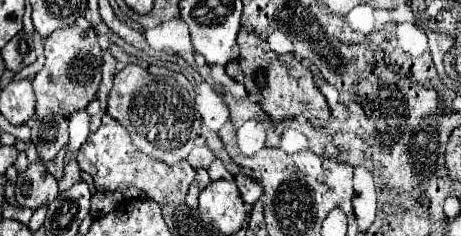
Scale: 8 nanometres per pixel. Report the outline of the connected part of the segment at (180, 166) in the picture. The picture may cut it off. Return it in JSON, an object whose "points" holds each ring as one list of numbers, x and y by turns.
{"points":[[108,114,102,116,100,128,96,132,92,132,88,136,86,144,78,150,76,160,78,160,80,170,88,172,94,178,96,188,108,190,108,192,114,192,114,190,124,192,126,188,136,186,142,192,146,192,148,198,156,200,160,206,166,206,168,202,182,204,186,198,186,190,196,176,196,170,186,160,170,166,170,164,154,160,154,158,146,156,144,152,140,152,138,148,134,148,126,128]]}

